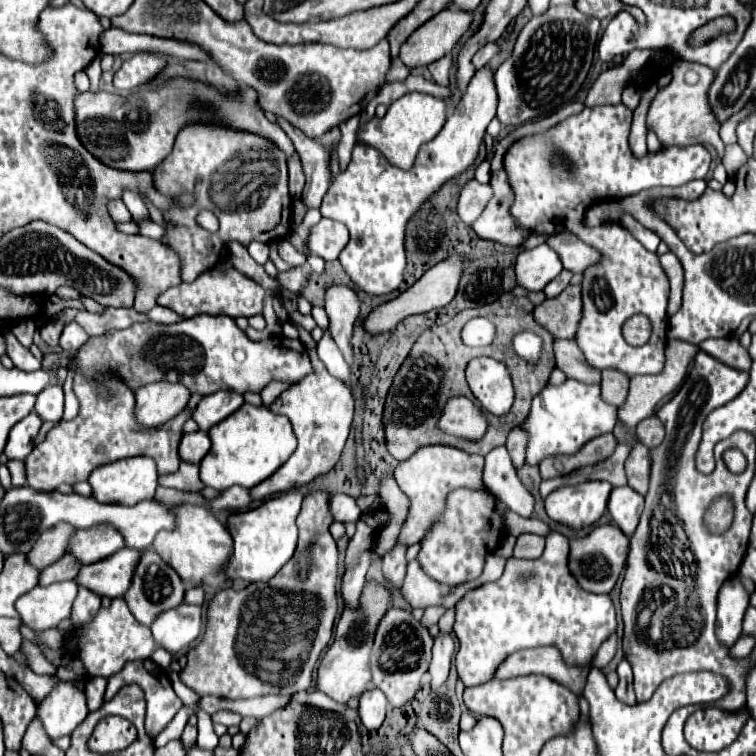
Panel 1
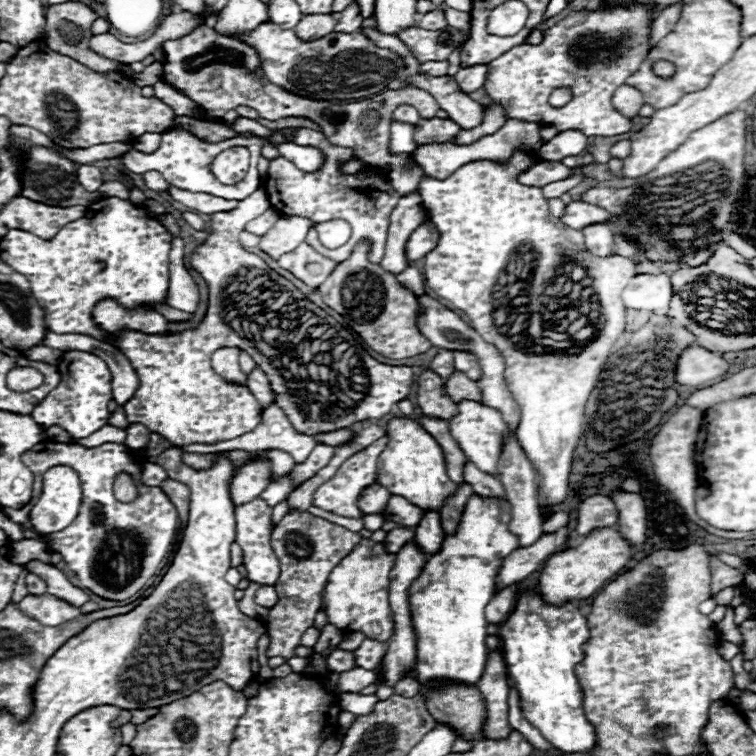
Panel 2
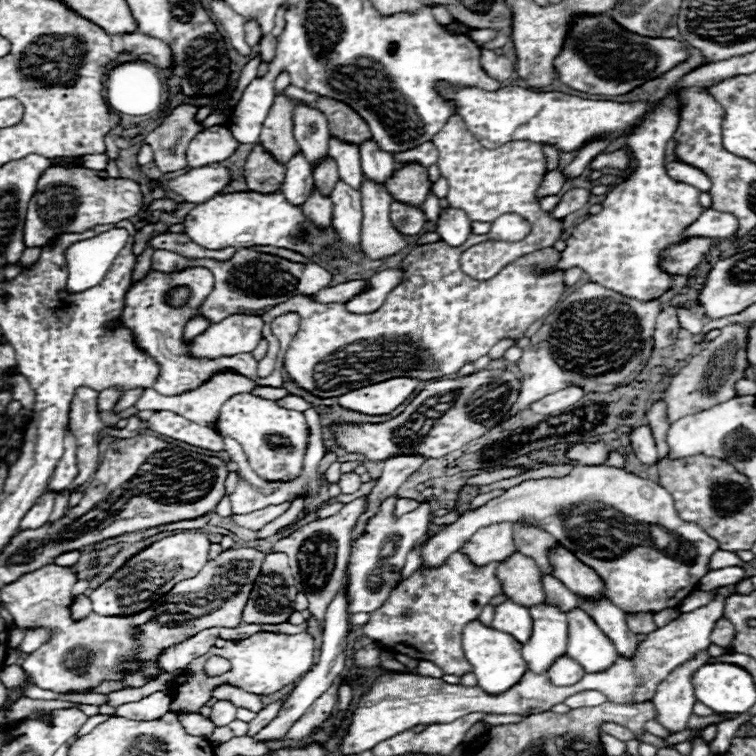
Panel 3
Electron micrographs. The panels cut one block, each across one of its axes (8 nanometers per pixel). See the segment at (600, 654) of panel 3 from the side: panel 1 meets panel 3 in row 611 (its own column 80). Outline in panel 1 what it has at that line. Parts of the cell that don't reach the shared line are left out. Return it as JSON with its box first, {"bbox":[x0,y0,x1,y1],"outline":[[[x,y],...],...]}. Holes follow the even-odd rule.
{"bbox":[76,548,142,596],"outline":[[[122,548],[110,558],[82,566],[76,582],[98,592],[100,596],[124,596],[130,588],[130,578],[134,576],[134,566],[138,566],[138,558],[142,558],[140,550]]]}

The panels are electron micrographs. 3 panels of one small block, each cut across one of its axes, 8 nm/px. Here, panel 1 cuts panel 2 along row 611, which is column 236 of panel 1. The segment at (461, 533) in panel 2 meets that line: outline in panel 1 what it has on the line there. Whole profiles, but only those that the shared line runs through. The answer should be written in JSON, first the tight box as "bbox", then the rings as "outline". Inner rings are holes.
{"bbox":[200,404,296,490],"outline":[[[244,404],[240,410],[230,414],[230,418],[214,426],[208,436],[212,440],[212,448],[200,462],[200,478],[206,486],[214,486],[216,490],[226,490],[234,484],[252,488],[274,474],[274,470],[278,470],[296,450],[290,420],[270,412],[266,406]]]}

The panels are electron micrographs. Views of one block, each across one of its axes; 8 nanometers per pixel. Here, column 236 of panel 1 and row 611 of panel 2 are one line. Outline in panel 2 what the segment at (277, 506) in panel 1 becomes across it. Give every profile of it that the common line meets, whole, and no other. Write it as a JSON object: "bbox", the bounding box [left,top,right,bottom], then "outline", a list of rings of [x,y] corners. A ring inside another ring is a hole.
{"bbox":[500,590,596,752],"outline":[[[524,590],[518,594],[514,612],[500,626],[502,658],[506,662],[508,676],[520,694],[522,714],[534,728],[540,730],[540,734],[548,742],[552,742],[562,752],[588,752],[594,748],[594,742],[596,742],[594,728],[584,714],[584,694],[574,674],[576,664],[582,660],[582,642],[586,642],[588,636],[590,634],[588,634],[586,618],[578,612],[578,608],[572,602],[566,602],[562,606],[544,604],[540,594],[534,590]]]}

